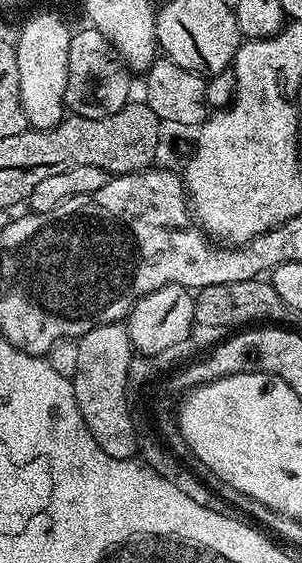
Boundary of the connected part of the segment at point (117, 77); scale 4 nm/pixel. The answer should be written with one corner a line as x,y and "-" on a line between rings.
95,28
76,31
69,45
69,71
67,72
66,107
73,114
84,118
111,116
125,107
130,101
130,71
117,57
117,51

